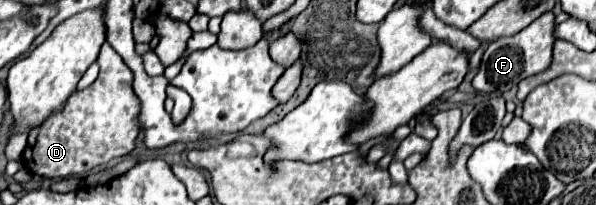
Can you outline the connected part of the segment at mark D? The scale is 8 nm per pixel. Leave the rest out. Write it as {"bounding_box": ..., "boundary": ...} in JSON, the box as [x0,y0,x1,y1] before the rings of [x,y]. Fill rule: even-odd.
{"bounding_box":[24,43,138,179],"boundary":[[[110,43],[102,45],[96,63],[100,65],[98,79],[90,87],[74,91],[58,115],[52,115],[38,131],[30,133],[28,149],[24,153],[28,171],[50,179],[68,177],[92,171],[134,149],[138,137],[138,125],[134,123],[134,115],[138,115],[138,97],[132,89],[134,73]]]}

